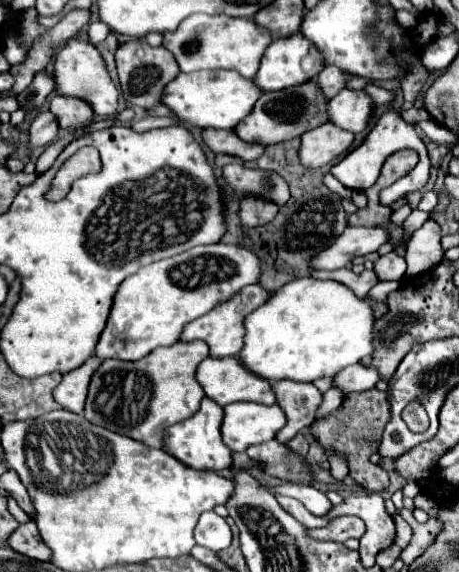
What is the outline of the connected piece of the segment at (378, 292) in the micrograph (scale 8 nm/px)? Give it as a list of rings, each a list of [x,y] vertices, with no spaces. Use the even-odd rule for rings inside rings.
[[[378,282],[374,288],[372,288],[372,292],[368,292],[368,298],[372,298],[372,300],[376,300],[376,302],[384,302],[384,294],[388,294],[392,290],[392,286],[386,282]]]

